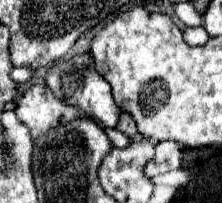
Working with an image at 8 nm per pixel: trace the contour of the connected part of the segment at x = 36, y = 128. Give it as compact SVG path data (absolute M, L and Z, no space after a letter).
M34 84L20 94L16 116L30 128L32 138L56 128L58 124L66 124L78 118L78 108L58 100L50 88L42 84Z

